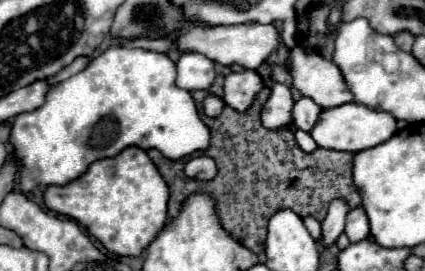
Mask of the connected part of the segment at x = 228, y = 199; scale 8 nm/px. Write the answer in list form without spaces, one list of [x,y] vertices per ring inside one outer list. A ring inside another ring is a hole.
[[[216,76],[214,84],[208,90],[198,90],[192,94],[196,106],[200,108],[200,116],[204,124],[212,132],[210,146],[202,154],[212,156],[216,160],[218,164],[216,182],[186,178],[184,164],[164,158],[158,150],[148,150],[148,156],[152,158],[152,162],[156,164],[158,172],[162,174],[164,182],[170,188],[170,200],[168,200],[170,218],[178,216],[180,204],[186,198],[186,194],[210,192],[216,198],[216,208],[222,226],[232,234],[236,242],[260,254],[264,250],[266,226],[274,212],[282,208],[290,208],[302,218],[314,216],[316,220],[322,222],[328,212],[328,204],[334,198],[344,198],[350,204],[350,208],[356,208],[360,204],[360,194],[352,184],[352,156],[354,156],[352,152],[316,148],[312,154],[306,154],[298,148],[292,130],[288,128],[268,130],[262,126],[260,110],[270,96],[270,88],[262,88],[256,94],[256,100],[252,102],[252,108],[248,108],[248,112],[236,112],[234,108],[224,106],[222,114],[216,118],[208,118],[206,114],[202,114],[204,112],[202,104],[206,96],[220,96],[220,98],[224,96],[222,82],[224,76]]]

